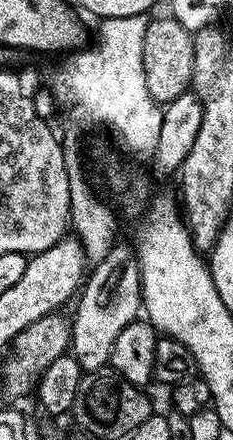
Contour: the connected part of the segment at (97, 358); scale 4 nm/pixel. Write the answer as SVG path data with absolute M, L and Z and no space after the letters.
M114 244L103 261L92 266L76 303L75 315L72 315L70 324L70 352L82 372L102 370L109 362L116 337L131 321L140 316L143 307L141 274L136 251L130 244Z

